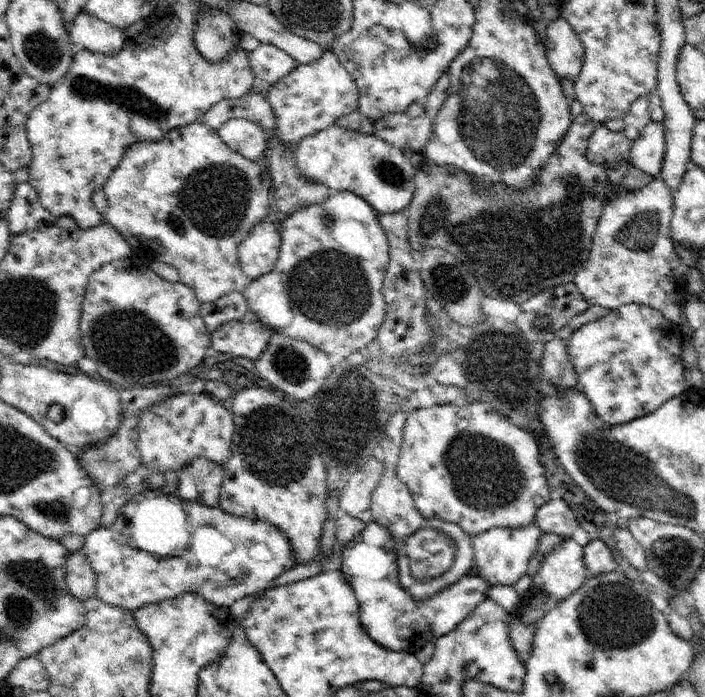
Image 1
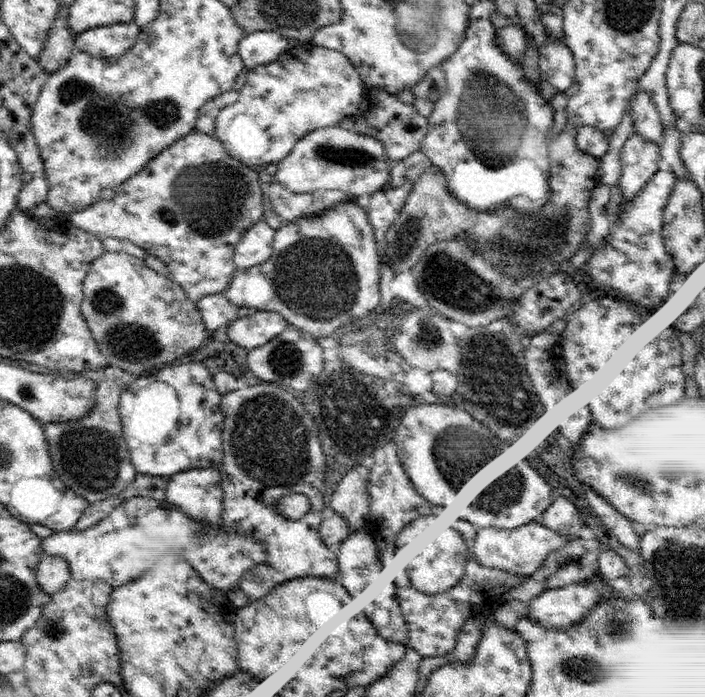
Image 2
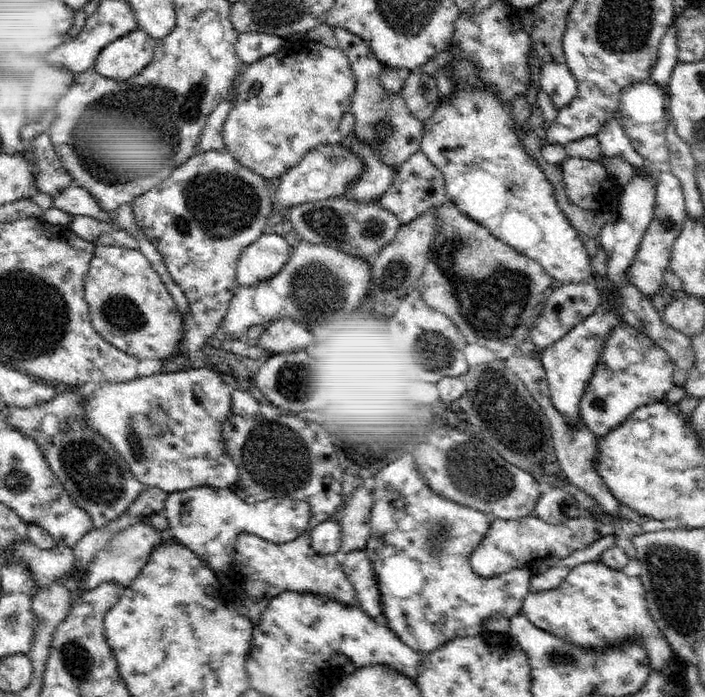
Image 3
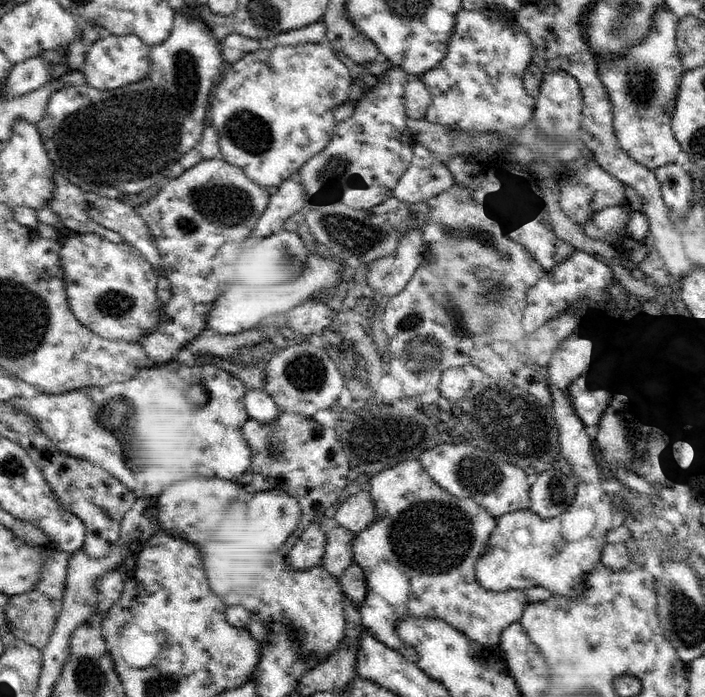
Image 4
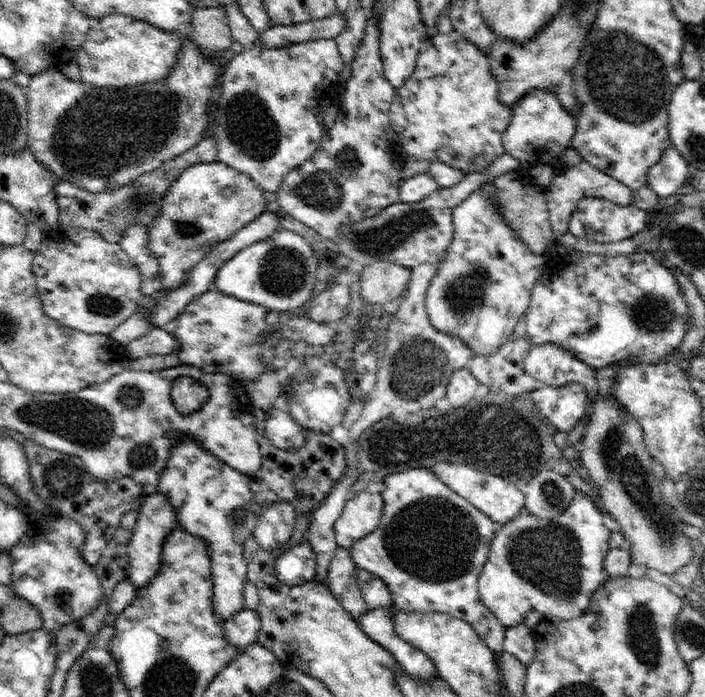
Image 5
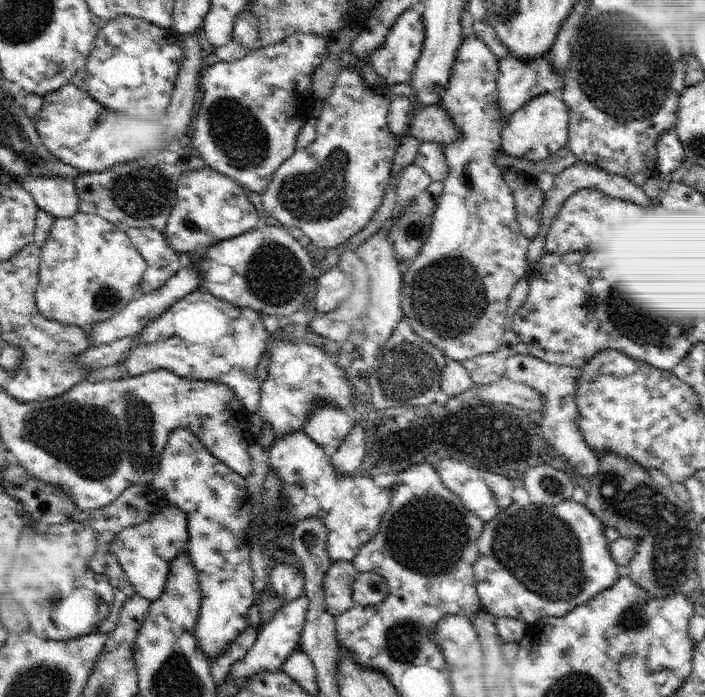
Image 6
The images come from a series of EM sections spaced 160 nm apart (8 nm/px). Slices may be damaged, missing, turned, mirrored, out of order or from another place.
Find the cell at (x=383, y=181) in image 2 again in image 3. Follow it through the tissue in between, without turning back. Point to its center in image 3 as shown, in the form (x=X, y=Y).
(x=328, y=172)

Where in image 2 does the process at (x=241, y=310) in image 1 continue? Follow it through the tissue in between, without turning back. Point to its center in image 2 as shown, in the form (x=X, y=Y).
(x=217, y=311)

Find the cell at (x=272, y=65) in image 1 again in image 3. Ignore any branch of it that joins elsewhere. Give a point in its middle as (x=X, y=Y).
(x=252, y=48)

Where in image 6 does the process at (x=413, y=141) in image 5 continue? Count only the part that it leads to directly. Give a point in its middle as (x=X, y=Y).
(x=457, y=293)

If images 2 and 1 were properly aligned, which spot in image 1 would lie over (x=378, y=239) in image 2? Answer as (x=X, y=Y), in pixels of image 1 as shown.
(x=387, y=248)

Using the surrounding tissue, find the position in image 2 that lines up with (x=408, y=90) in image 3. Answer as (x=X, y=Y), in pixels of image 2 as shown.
(x=410, y=93)

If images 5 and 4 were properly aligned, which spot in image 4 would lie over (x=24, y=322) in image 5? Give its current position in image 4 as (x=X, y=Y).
(x=29, y=318)

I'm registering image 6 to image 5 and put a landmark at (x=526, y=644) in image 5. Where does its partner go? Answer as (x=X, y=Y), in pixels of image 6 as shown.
(x=526, y=638)

